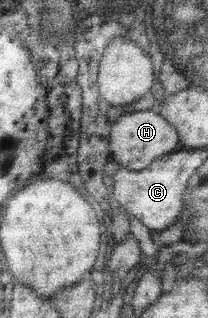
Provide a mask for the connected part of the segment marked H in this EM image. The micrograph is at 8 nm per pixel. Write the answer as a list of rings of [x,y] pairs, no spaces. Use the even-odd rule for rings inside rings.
[[[154,109],[136,112],[131,110],[116,119],[111,126],[107,140],[110,158],[120,168],[126,168],[132,172],[138,172],[150,166],[158,157],[167,155],[170,150],[174,150],[179,145],[175,128],[170,126]]]

